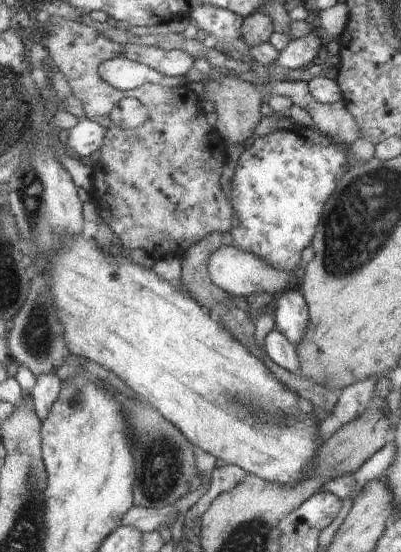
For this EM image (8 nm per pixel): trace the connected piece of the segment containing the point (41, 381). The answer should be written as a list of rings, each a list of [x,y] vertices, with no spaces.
[[[56,373],[38,374],[34,379],[35,384],[30,392],[29,401],[31,401],[33,411],[36,412],[38,419],[43,421],[59,396],[62,382]]]

